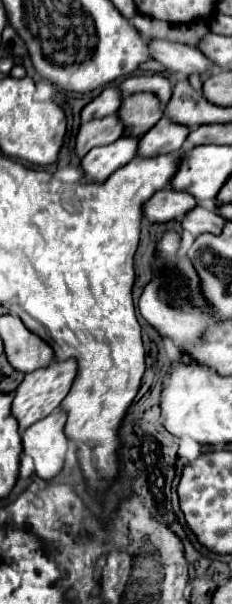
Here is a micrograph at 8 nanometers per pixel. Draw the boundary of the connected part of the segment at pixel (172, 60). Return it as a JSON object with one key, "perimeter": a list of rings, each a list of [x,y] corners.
{"perimeter":[[[145,37],[145,39],[147,39],[151,57],[159,61],[171,73],[207,75],[211,69],[215,69],[213,63],[195,47],[189,47],[183,43],[171,43],[165,39],[155,39],[155,37]]]}

